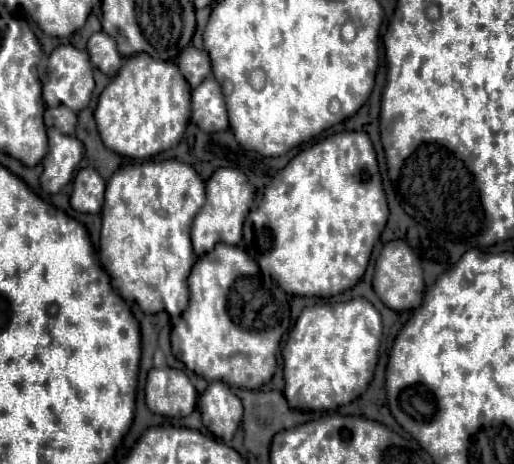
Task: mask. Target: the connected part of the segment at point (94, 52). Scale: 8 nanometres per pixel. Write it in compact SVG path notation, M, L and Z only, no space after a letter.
M93 33L87 41L87 51L91 55L91 63L101 69L105 75L113 77L121 67L121 55L117 51L115 39L107 37L107 33Z

